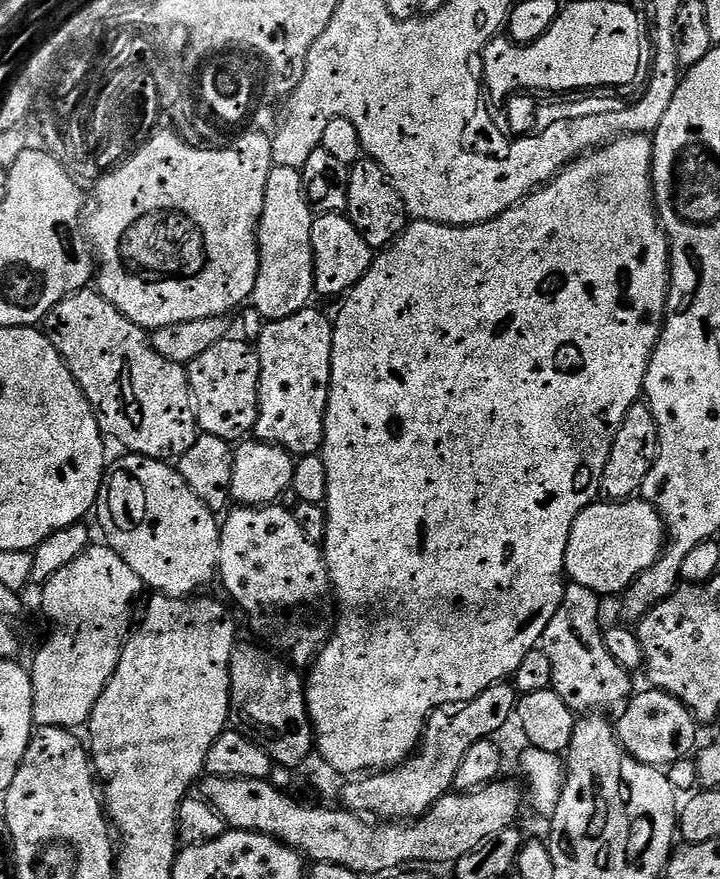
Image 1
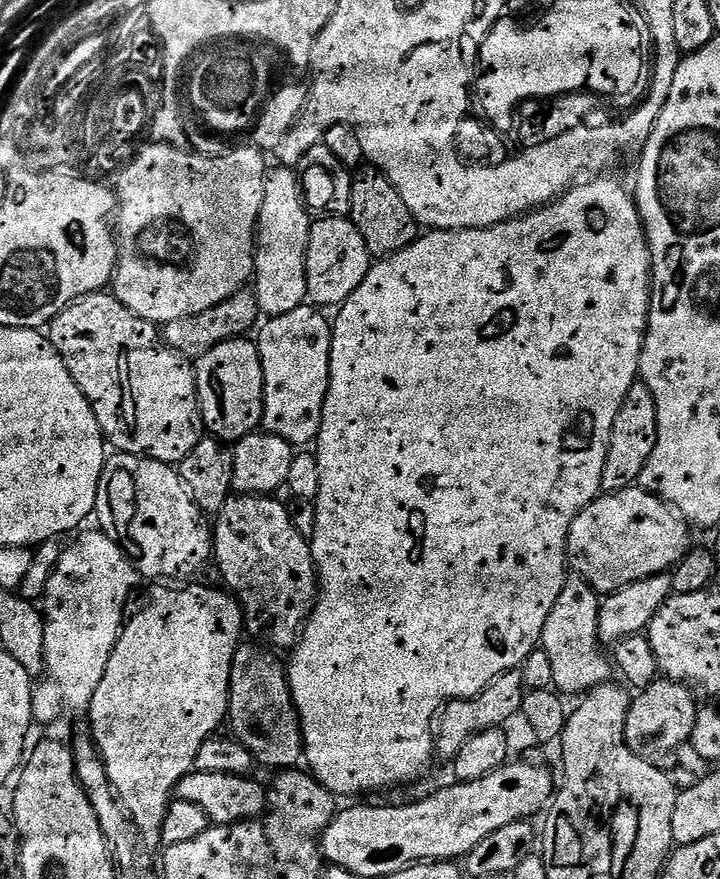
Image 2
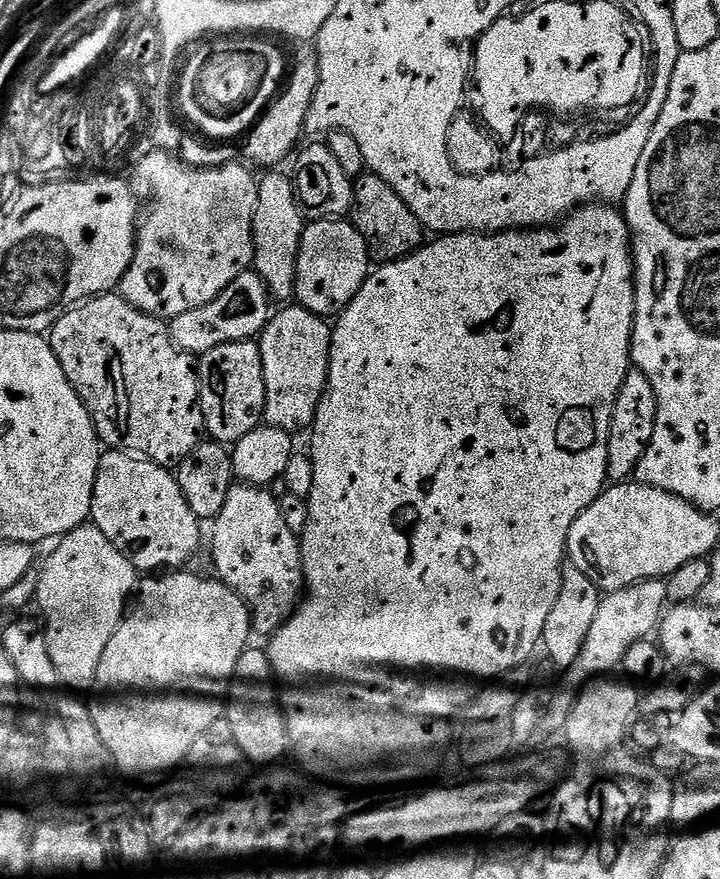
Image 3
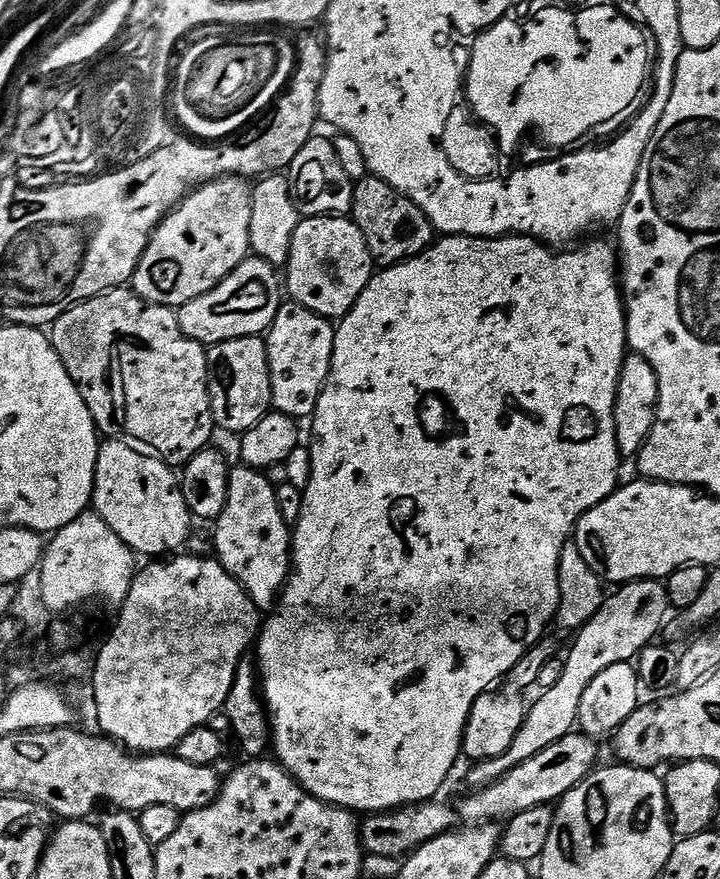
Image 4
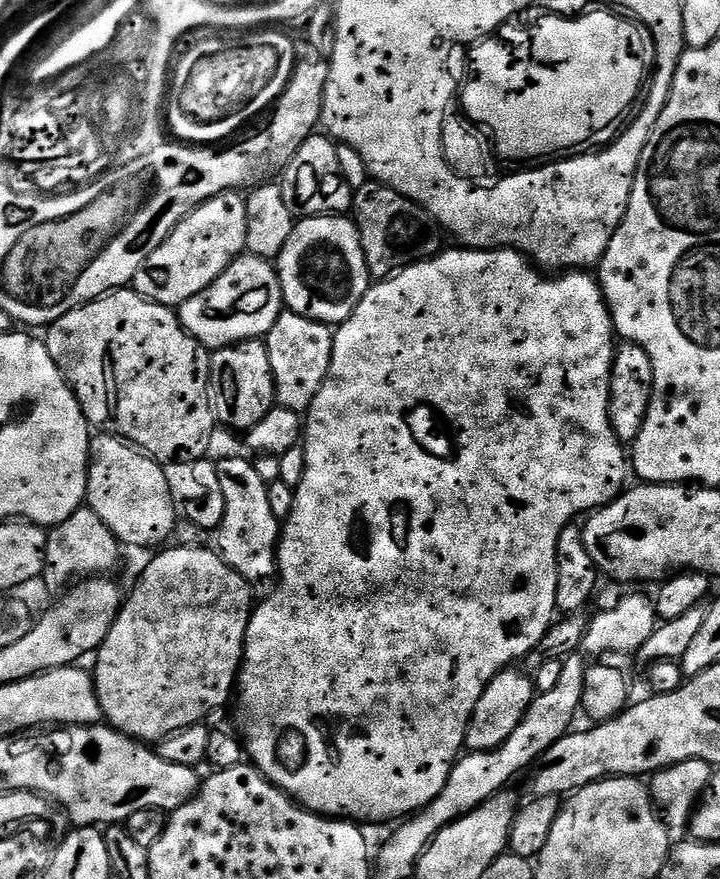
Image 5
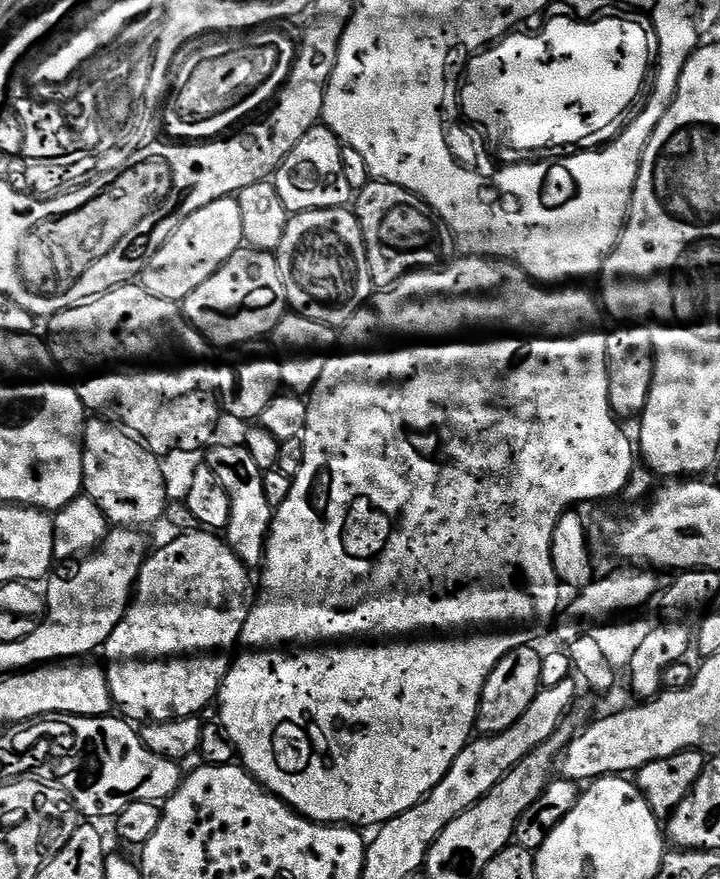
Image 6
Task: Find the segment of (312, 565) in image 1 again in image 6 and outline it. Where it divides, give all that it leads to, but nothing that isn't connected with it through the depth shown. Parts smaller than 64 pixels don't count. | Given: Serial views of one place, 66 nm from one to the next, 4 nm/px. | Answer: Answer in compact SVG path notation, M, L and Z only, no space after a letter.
M239 443L218 444L207 449L206 466L216 475L218 482L222 482L230 498L230 522L226 529L226 539L234 554L238 554L238 558L248 565L249 569L256 570L264 562L264 545L272 525L274 511L270 502L266 502L266 493L262 487L264 472L260 471L244 446Z

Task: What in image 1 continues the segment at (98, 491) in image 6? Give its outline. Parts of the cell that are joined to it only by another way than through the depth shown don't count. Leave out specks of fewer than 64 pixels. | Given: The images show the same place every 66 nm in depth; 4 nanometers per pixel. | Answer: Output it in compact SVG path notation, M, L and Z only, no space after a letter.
M124 454L116 465L104 473L104 485L96 500L94 516L100 519L107 547L114 549L138 574L138 578L149 589L165 596L191 597L199 593L203 584L215 581L220 566L220 529L217 513L206 505L186 486L179 471L171 463L152 460L149 456Z

